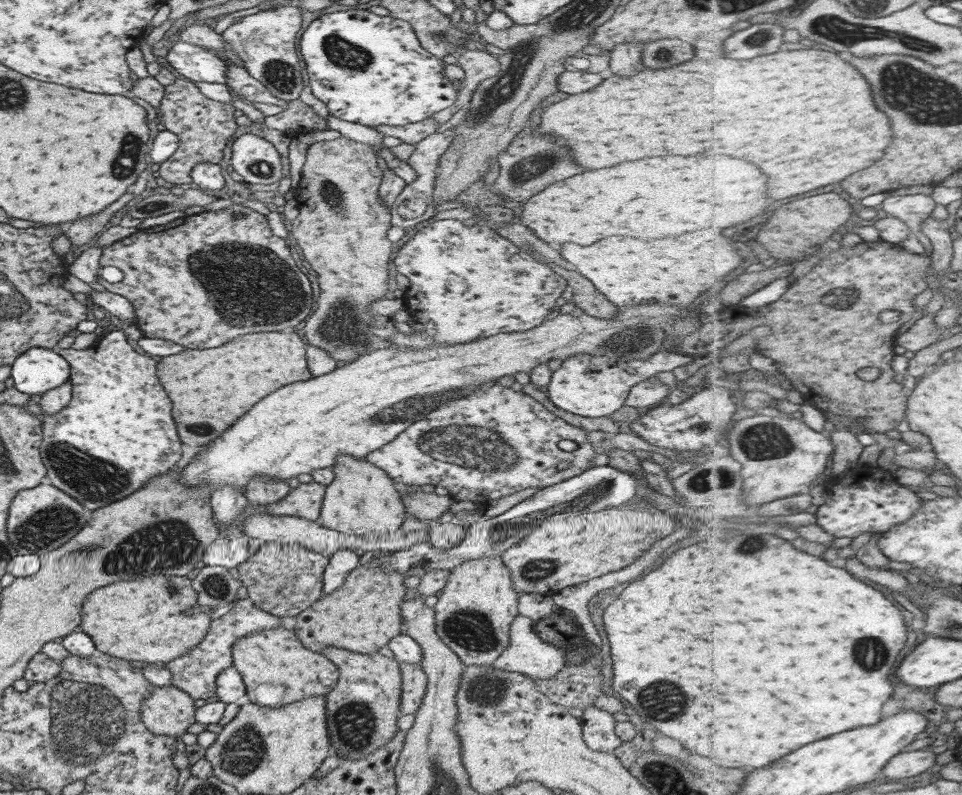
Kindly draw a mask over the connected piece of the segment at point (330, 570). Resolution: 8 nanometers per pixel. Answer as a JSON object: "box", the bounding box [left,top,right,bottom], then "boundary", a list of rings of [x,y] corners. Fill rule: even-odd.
{"box":[321,548,360,597],"boundary":[[[343,548],[337,550],[337,552],[331,552],[328,563],[322,572],[321,584],[323,584],[323,588],[321,596],[325,597],[333,590],[337,590],[337,586],[343,584],[347,572],[353,570],[360,562],[360,557],[359,552]]]}

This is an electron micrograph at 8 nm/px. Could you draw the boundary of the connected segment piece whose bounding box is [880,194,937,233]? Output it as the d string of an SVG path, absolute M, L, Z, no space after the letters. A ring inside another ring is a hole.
M912 194L888 197L880 206L880 212L904 220L914 231L920 233L923 221L931 217L935 200L927 194Z

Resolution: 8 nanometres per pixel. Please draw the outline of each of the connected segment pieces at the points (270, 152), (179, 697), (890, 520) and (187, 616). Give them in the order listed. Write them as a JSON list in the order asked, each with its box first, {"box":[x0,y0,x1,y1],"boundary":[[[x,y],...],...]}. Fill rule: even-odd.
[{"box":[229,133,281,184],"boundary":[[[252,133],[237,137],[230,144],[229,168],[249,184],[273,184],[281,175],[281,158],[269,141]],[[259,164],[265,164],[269,174],[261,175]]]},{"box":[141,686,195,736],"boundary":[[[154,686],[141,702],[141,722],[149,732],[159,736],[183,736],[187,726],[191,726],[195,719],[193,699],[182,690],[169,686]]]},{"box":[815,466,923,538],"boundary":[[[857,466],[850,470],[849,476],[841,478],[833,486],[831,494],[818,507],[815,515],[817,524],[827,529],[827,532],[839,538],[855,538],[863,532],[886,533],[901,523],[909,522],[913,515],[917,515],[917,511],[921,511],[923,501],[916,492],[897,481],[895,474],[879,467]]]},{"box":[80,576,209,662],"boundary":[[[149,576],[143,580],[129,580],[129,582],[115,582],[107,584],[103,588],[97,588],[97,592],[91,592],[85,596],[81,604],[80,624],[81,632],[86,634],[94,644],[97,652],[123,660],[135,660],[135,662],[171,662],[183,654],[187,654],[193,646],[197,646],[207,628],[209,628],[209,610],[202,607],[181,608],[183,598],[191,598],[189,604],[195,604],[195,592],[189,588],[190,580],[185,576],[171,578],[171,576]]]}]

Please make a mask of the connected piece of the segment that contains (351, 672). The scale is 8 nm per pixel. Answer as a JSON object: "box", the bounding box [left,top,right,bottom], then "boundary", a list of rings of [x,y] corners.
{"box":[323,648,401,760],"boundary":[[[323,648],[323,656],[330,660],[338,670],[337,682],[331,688],[331,692],[327,692],[325,696],[325,728],[327,728],[331,752],[347,760],[369,756],[369,752],[387,744],[393,738],[393,734],[398,731],[395,725],[400,715],[399,698],[401,696],[401,675],[398,662],[378,652],[357,654],[345,648]]]}

